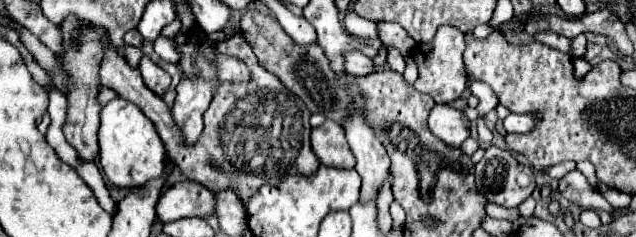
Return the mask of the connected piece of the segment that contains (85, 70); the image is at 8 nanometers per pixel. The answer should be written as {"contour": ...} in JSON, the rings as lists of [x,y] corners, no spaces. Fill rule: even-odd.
{"contour":[[[69,17],[61,25],[63,29],[63,39],[65,39],[65,55],[63,55],[63,65],[65,69],[73,75],[71,81],[71,93],[69,93],[69,111],[67,111],[67,123],[63,125],[63,133],[67,143],[77,149],[79,157],[85,161],[93,161],[99,153],[97,147],[97,129],[99,129],[99,111],[101,105],[95,101],[97,97],[97,71],[99,71],[99,61],[103,57],[103,45],[101,45],[101,35],[93,29],[87,27],[85,21],[79,21],[75,17]]]}

